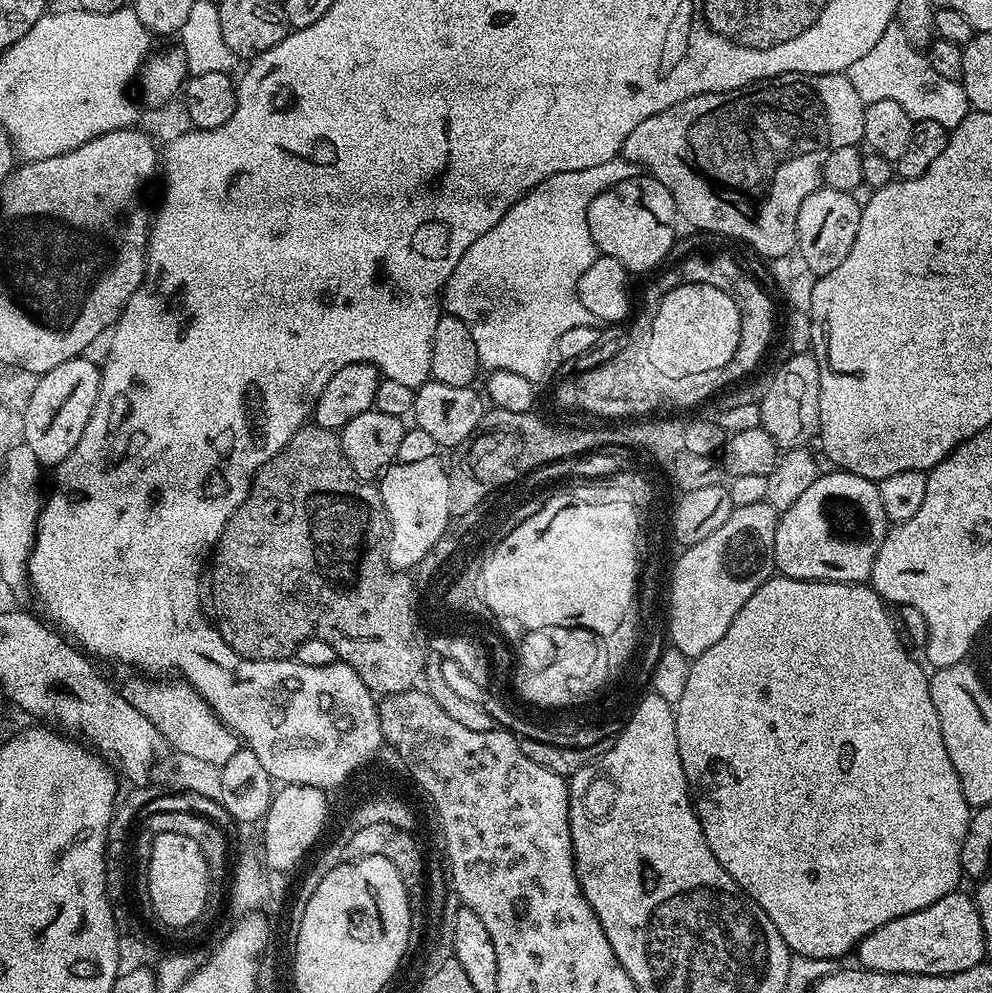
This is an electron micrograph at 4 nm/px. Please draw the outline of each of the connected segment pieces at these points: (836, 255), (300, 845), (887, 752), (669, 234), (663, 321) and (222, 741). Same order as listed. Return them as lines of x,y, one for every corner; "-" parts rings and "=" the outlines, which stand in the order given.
823,186
815,188
806,202
802,202
802,210
798,210
796,231
798,254
806,258
817,278
830,274
830,270
838,270
846,254
850,254
850,246
854,246
854,238
858,234
861,207
852,193
=
285,784
275,789
272,801
262,819
264,849
269,866
277,873
282,868
295,869
296,863
316,844
324,832
328,820
328,796
323,788
311,788
301,784
=
779,574
773,575
771,580
767,580
765,584
758,586
758,590
754,590
754,594
750,594
746,606
742,606
742,610
738,610
738,614
734,614
734,622
730,622
730,630
726,630
726,634
722,634
721,640
714,642
714,646
710,646
710,650
706,650
706,654
692,660
686,691
683,692
682,698
678,698
678,702
674,706
678,754
682,758
682,770
688,779
688,791
696,809
696,816
700,819
702,830
706,834
706,842
710,846
710,850
714,850
714,858
718,858
722,870
726,870
726,874
730,874
734,878
734,882
738,882
741,890
768,915
770,922
774,922
774,926
778,926
778,934
782,934
788,951
797,956
839,961
840,956
846,955
851,948
853,951
859,945
860,940
869,936
874,930
878,930
878,926
938,902
938,898
957,891
959,884
956,883
962,880
960,855
962,854
962,842
966,838
968,829
970,806
960,789
954,762
950,762
950,754
946,754
946,742
942,742
942,726
938,726
938,710
934,710
934,702
930,698
928,689
929,677
926,672
924,676
923,670
920,669
921,661
919,659
916,661
911,656
913,653
906,647
893,617
892,620
888,617
887,610
889,611
885,601
881,600
879,594
864,582
840,584
837,580
799,580
=
647,174
618,182
618,186
598,194
588,207
588,225
597,253
618,258
632,274
648,272
667,258
676,240
676,220
678,224
676,203
670,190
=
680,282
677,288
669,287
651,331
650,362
655,369
669,378
683,378
686,374
706,374
726,366
734,358
739,338
738,306
731,303
730,294
718,290
718,286
=
147,679
128,680
122,687
122,695
138,714
146,714
154,726
164,736
167,747
177,748
177,753
184,753
193,758
202,758
205,762
210,762
223,766
230,762
230,758
236,753
238,747
238,737
231,728
220,721
219,716
208,707
206,701
198,695
196,689
187,683
180,684
147,684

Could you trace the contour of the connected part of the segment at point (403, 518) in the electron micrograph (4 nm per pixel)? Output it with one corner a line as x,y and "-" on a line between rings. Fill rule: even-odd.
431,456
422,462
406,462
405,464
393,462
390,467
379,477
378,487
380,497
386,500
390,513
392,513
393,540
392,540
392,561
396,565
412,564
413,559
417,559
422,554
422,550
427,550
431,539
438,535
441,529
445,528
447,522
447,500
454,492
453,485
448,482
448,468
440,461
440,458

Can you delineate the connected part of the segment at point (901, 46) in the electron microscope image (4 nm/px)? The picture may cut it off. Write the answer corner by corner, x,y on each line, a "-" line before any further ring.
895,22
882,30
882,38
878,38
873,48
848,68
846,75
850,86
854,86
858,98
862,98
866,106
887,100
898,102
898,106
902,106
902,110
906,110
914,122
929,120
951,130
957,128
970,111
966,90
959,80
942,78
942,74
930,66
927,55
913,46
910,38
906,38
902,26

